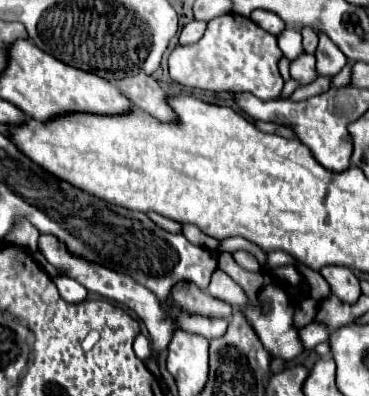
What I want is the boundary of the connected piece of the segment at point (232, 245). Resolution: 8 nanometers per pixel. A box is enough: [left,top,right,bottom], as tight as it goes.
[219,237,267,265]

